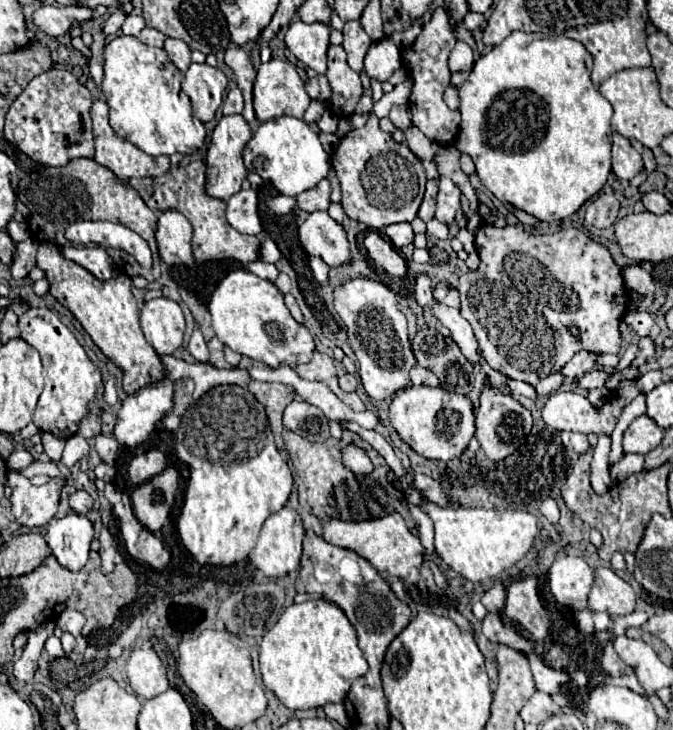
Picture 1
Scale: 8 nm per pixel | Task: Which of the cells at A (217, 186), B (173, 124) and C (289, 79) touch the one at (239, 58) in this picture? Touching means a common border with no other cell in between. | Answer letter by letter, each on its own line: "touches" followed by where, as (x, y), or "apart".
A: touches (244, 118)
B: apart
C: touches (252, 94)

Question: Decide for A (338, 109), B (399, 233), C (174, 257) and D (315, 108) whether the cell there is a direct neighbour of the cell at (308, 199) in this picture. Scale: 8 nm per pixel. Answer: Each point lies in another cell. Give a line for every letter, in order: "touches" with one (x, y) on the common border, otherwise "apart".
A: apart
B: apart
C: apart
D: apart

